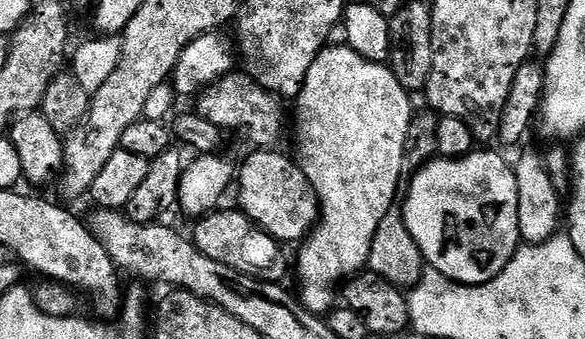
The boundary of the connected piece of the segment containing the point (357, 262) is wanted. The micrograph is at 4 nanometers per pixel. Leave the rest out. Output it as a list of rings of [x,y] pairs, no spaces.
[[[348,44],[326,45],[307,72],[307,80],[301,86],[301,95],[295,99],[295,158],[307,180],[311,180],[315,188],[317,198],[321,201],[321,213],[312,234],[300,243],[301,255],[297,258],[297,274],[301,277],[301,303],[313,314],[328,315],[338,301],[338,290],[342,283],[366,269],[371,240],[379,228],[379,220],[383,220],[383,216],[387,216],[390,210],[394,209],[396,202],[393,201],[396,200],[397,189],[401,186],[401,174],[406,173],[405,145],[409,125],[415,113],[415,107],[409,103],[409,98],[410,91],[404,90],[399,80],[395,80],[388,65],[359,56]]]

